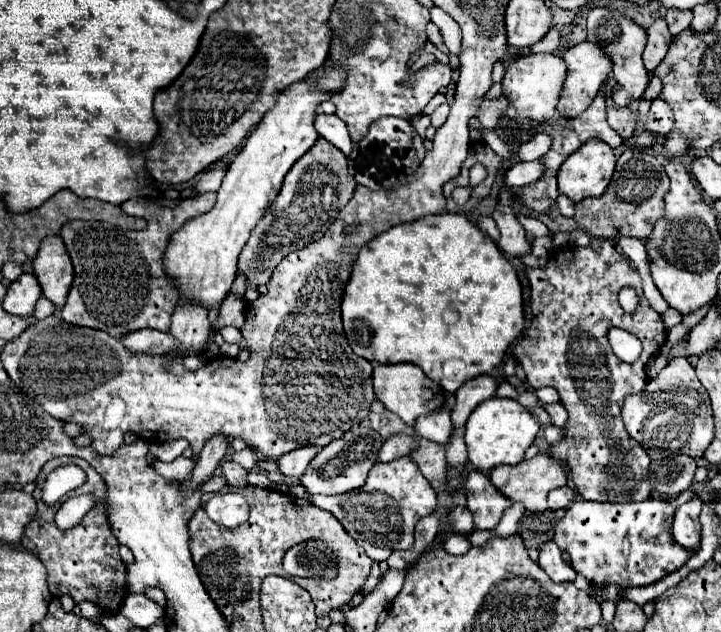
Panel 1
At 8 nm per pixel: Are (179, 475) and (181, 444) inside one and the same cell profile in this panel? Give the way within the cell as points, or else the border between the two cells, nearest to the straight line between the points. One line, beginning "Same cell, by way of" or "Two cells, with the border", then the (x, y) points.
Two cells, with the border (157, 460), (171, 462), (174, 461), (177, 457), (182, 456)

